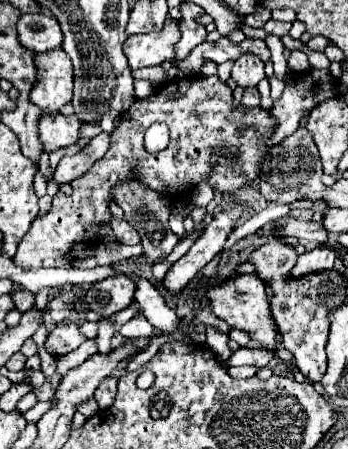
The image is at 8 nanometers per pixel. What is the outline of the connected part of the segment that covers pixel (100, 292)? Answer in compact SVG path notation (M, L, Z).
M115 275L115 277L107 277L95 283L87 291L85 303L97 315L109 317L129 307L129 303L133 301L133 295L135 295L135 283L127 275Z

